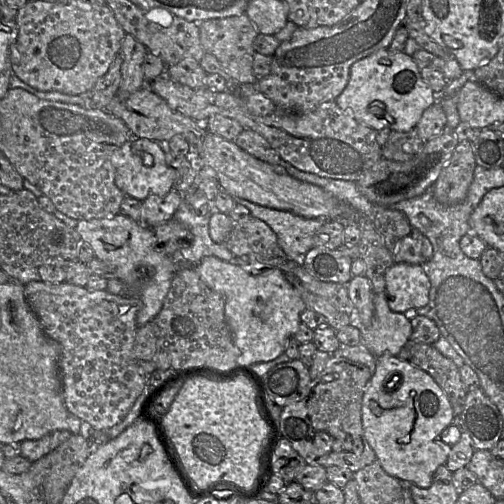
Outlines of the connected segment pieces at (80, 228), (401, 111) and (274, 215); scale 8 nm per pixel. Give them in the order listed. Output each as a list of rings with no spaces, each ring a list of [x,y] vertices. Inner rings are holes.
[[[123,214],[101,219],[79,220],[74,229],[82,242],[92,248],[95,257],[112,269],[113,275],[126,285],[129,293],[138,297],[140,301],[138,326],[151,322],[160,312],[171,282],[180,269],[178,259],[164,253],[152,228]]]
[[[381,49],[352,65],[347,86],[335,102],[356,121],[375,131],[388,128],[408,132],[416,128],[423,112],[437,100],[413,57],[404,52]]]
[[[245,199],[237,203],[250,210],[252,216],[264,221],[275,232],[283,254],[301,259],[313,246],[318,229],[327,218],[305,218],[290,211],[261,206]]]

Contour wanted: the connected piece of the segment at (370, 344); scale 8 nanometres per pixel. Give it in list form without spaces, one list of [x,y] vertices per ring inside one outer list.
[[[375,293],[373,300],[375,306],[373,321],[369,327],[360,326],[362,343],[376,358],[385,354],[398,356],[401,349],[410,341],[410,319],[404,313],[391,310],[384,293]]]

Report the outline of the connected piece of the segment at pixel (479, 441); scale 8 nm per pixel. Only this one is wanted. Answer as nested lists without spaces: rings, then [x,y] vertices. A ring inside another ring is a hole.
[[[481,387],[468,389],[463,410],[458,417],[476,450],[491,451],[502,439],[502,415]]]

